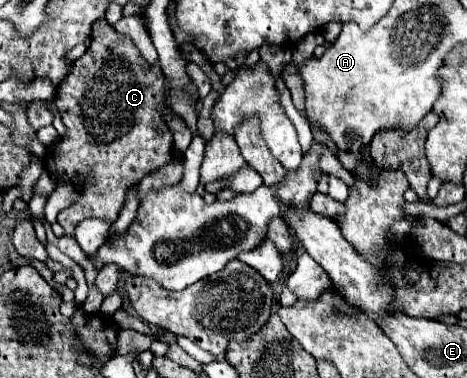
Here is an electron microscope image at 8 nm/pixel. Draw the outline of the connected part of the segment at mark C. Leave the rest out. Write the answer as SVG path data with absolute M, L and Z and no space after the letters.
M105 19L93 23L87 53L73 63L73 71L57 89L55 105L67 129L65 139L47 147L45 169L57 181L71 181L83 171L91 171L91 183L79 189L81 197L57 215L57 223L67 235L83 217L115 221L125 191L145 175L173 161L173 135L159 115L159 105L167 105L165 77L159 63L149 67L137 47L121 37Z

